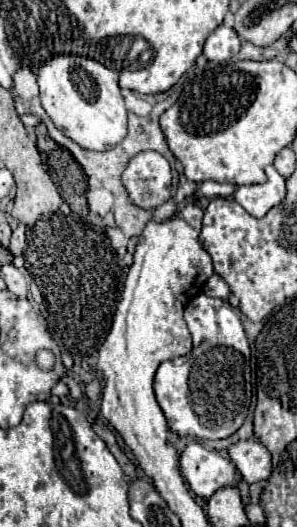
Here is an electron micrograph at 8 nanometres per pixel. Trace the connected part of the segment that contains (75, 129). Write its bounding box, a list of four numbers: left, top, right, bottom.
[35,56,127,150]

